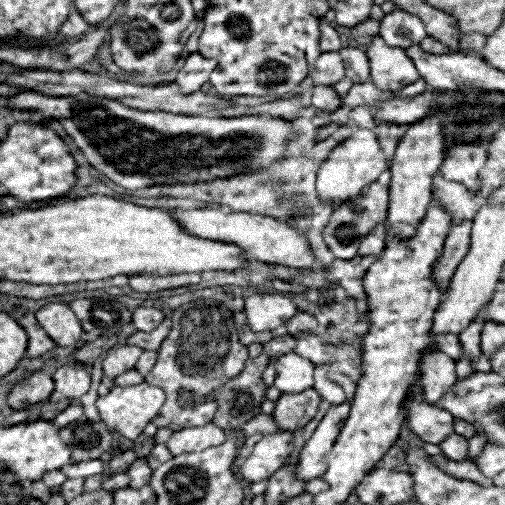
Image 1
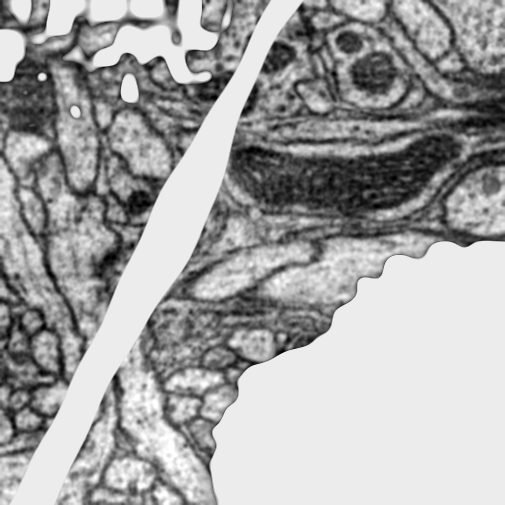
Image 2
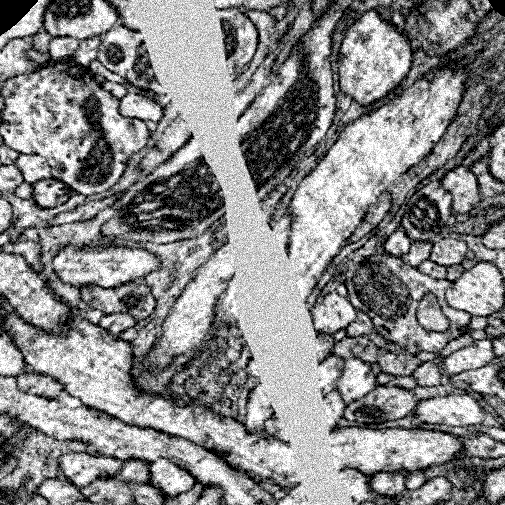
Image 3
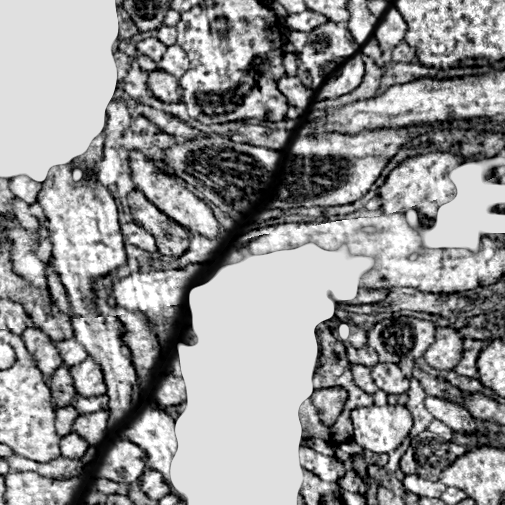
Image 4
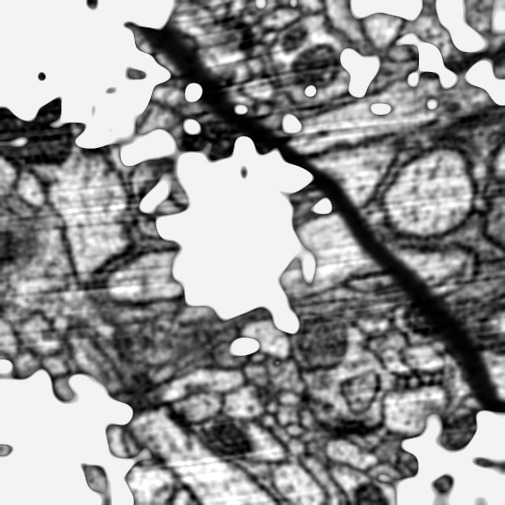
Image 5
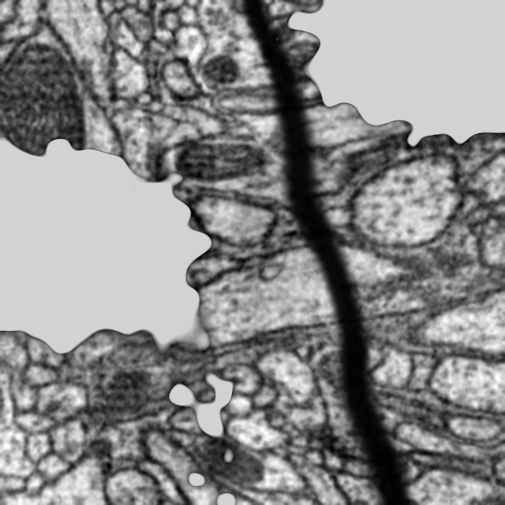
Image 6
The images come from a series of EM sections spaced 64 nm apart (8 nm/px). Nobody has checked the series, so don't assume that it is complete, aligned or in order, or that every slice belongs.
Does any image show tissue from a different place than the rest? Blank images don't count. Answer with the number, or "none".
none

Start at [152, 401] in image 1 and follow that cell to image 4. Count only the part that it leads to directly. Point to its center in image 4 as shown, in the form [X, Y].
[380, 429]

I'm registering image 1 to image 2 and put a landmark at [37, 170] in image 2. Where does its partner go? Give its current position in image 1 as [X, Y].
[455, 198]

